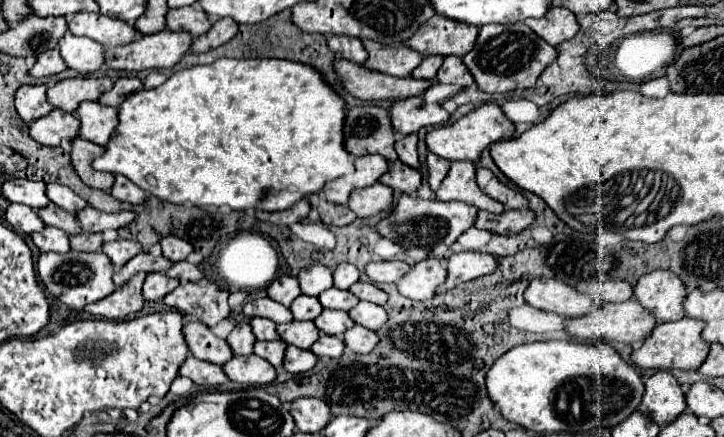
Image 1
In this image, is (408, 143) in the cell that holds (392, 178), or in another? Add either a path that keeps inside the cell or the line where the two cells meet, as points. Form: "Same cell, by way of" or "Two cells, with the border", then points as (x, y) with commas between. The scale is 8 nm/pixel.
Two cells, with the border (398, 160), (402, 161), (405, 165), (408, 165), (409, 167), (418, 168)

